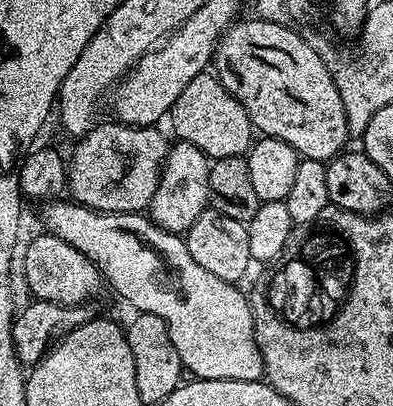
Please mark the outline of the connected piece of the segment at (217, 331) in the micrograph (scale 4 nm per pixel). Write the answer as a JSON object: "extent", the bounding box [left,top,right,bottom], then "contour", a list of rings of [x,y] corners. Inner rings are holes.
{"extent":[40,202,264,380],"contour":[[[48,202],[43,205],[44,208],[40,212],[40,216],[44,219],[43,231],[50,236],[57,236],[66,242],[70,242],[70,246],[74,246],[74,250],[78,250],[82,254],[86,254],[86,258],[90,258],[92,263],[96,265],[97,272],[101,277],[121,296],[124,300],[129,300],[133,304],[136,312],[149,312],[150,314],[158,314],[158,318],[162,318],[166,322],[166,326],[170,330],[170,342],[174,342],[174,350],[178,350],[178,358],[184,363],[185,369],[195,379],[198,380],[259,380],[264,376],[264,363],[262,362],[262,354],[256,345],[256,331],[254,330],[254,321],[252,320],[252,308],[248,305],[248,296],[240,293],[235,283],[231,280],[223,280],[218,278],[218,274],[210,274],[210,270],[205,270],[203,266],[198,266],[198,262],[194,262],[194,258],[190,258],[190,250],[188,249],[187,239],[183,235],[168,232],[165,228],[160,228],[147,215],[138,212],[96,212],[92,208],[87,208],[85,204],[77,204],[69,202],[69,204],[60,204],[64,202]]]}

